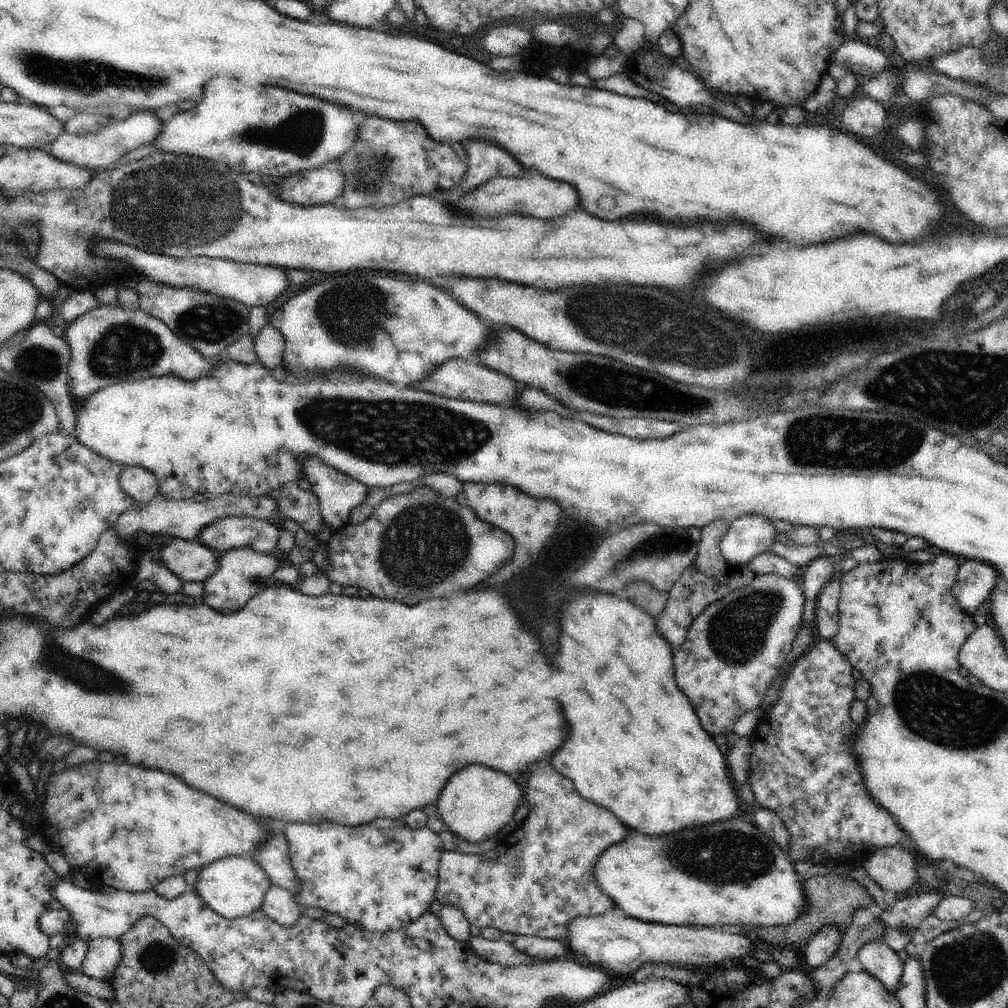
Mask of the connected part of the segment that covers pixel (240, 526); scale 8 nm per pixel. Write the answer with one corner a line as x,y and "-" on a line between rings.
226,516
202,528
196,540
219,554
244,546
271,553
278,546
280,528
278,522
270,523
267,519

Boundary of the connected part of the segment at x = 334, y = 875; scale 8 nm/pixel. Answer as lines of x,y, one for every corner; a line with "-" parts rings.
374,820
372,824
366,824
360,828
346,828
340,824
332,824
332,822
318,822
318,824
308,824
308,826
306,824
290,824
286,828
285,836
289,844
292,870
294,870
294,876
298,878
298,884
300,884
300,890
293,895
293,899
303,910
306,910
305,907
322,908
324,912
332,912
332,914
337,912
349,924
358,924
362,929
370,930
370,932
390,932
405,929
410,924
414,924
415,920
428,912
430,904
438,892
438,866
440,866
440,857
444,854
444,846
442,846
439,834
432,832
427,826
414,830
398,820

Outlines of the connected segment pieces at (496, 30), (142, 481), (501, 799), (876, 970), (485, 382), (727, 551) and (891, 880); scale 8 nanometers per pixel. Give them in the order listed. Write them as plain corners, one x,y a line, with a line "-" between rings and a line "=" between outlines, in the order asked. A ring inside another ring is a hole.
495,24
484,38
484,48
496,56
516,56
522,54
533,40
531,32
520,26
=
126,467
120,475
119,484
139,507
147,505
160,495
159,482
154,474
144,467
=
474,764
448,780
438,798
438,817
456,836
471,843
481,843
490,840
513,819
518,805
523,802
520,798
522,792
508,774
=
884,940
866,942
857,955
868,974
875,976
890,992
898,992
905,962
=
464,358
447,360
442,366
436,368
426,380
412,384
418,392
428,392
434,396
451,398
454,400
476,400
484,404
498,404
498,402
512,402
518,398
518,383
510,376
504,376
501,372
494,372
480,363
472,364
=
743,516
728,527
719,544
721,555
730,563
747,564
762,552
770,551
778,533
767,517
=
898,844
894,848
878,849
859,865
883,890
898,894
910,890
918,882
915,858

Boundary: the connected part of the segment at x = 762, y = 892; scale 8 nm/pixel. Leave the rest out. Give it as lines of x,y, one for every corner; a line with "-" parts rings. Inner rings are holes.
734,816
734,820
720,820
716,824
682,830
670,836
628,834
624,842
610,846
598,858
594,866
594,880
602,894
614,902
615,909
624,916
650,924
706,928
712,922
712,928
717,929
721,926
770,928
798,920
806,908
802,879
786,852
766,833
738,816

